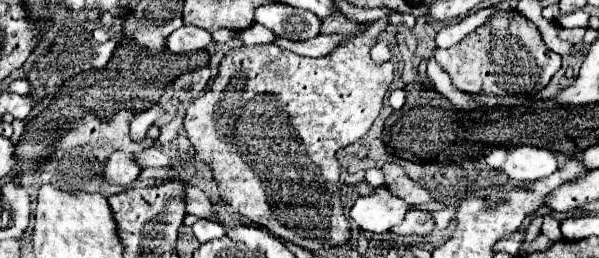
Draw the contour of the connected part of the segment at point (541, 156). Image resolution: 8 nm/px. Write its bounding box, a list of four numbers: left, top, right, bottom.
[499,145,557,181]

